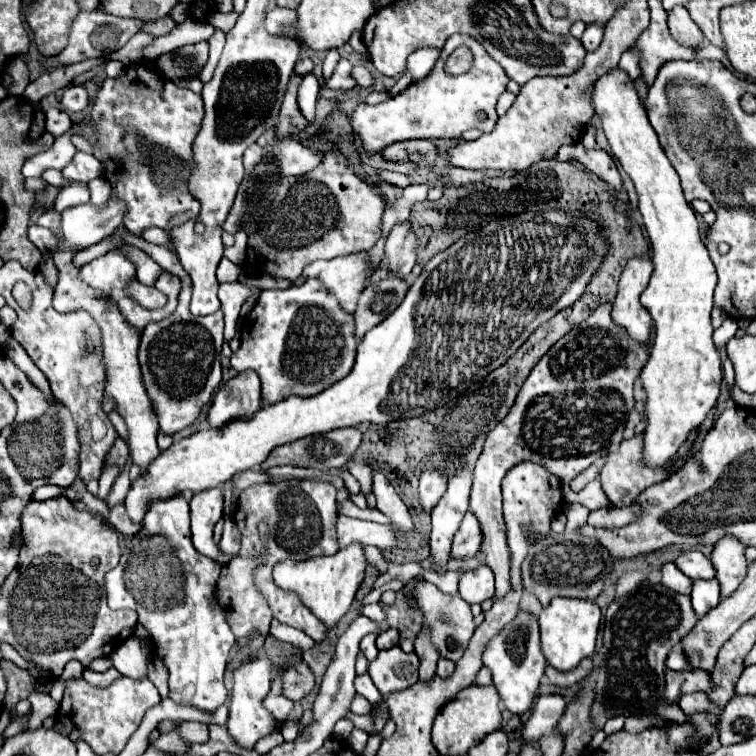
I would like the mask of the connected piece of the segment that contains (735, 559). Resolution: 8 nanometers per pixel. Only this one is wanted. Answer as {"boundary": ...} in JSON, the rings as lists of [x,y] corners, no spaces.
{"boundary":[[[722,536],[714,544],[710,560],[716,568],[716,578],[720,582],[722,596],[730,596],[740,586],[748,568],[742,542],[732,536]]]}

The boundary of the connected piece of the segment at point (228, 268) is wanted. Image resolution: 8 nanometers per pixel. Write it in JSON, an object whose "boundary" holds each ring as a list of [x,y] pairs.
{"boundary":[[[228,258],[220,260],[218,272],[216,272],[216,278],[218,278],[220,284],[224,284],[224,282],[236,282],[238,274],[240,274],[240,268],[236,268]]]}

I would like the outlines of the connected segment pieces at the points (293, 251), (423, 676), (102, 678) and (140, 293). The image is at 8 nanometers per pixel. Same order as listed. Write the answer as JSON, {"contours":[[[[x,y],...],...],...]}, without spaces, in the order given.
{"contours":[[[[328,152],[322,166],[304,176],[286,176],[268,208],[262,228],[248,236],[246,270],[296,280],[314,260],[332,260],[358,250],[370,250],[382,238],[386,202],[378,190],[354,174],[342,152]]],[[[426,628],[420,630],[420,634],[416,636],[416,642],[414,642],[414,652],[418,654],[420,658],[420,680],[430,680],[434,676],[434,666],[436,666],[436,660],[440,658],[440,652],[436,650],[436,646],[432,644],[430,640],[430,632]]],[[[84,668],[84,672],[82,672],[82,678],[86,680],[86,682],[90,682],[90,684],[94,684],[94,686],[110,686],[110,682],[114,682],[116,678],[120,678],[120,674],[114,670],[114,668],[110,668],[110,670],[106,670],[106,672],[102,672],[102,674],[98,674],[98,672],[92,672],[90,668]]],[[[132,282],[128,286],[128,292],[134,300],[138,300],[138,304],[142,304],[144,308],[158,308],[166,304],[166,296],[162,292],[158,292],[152,286],[144,286],[140,282]]]]}

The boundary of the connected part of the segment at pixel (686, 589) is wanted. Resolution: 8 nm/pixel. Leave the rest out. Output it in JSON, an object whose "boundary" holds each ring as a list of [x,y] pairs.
{"boundary":[[[674,564],[662,566],[662,584],[678,594],[690,594],[692,590],[692,580],[686,578]]]}

